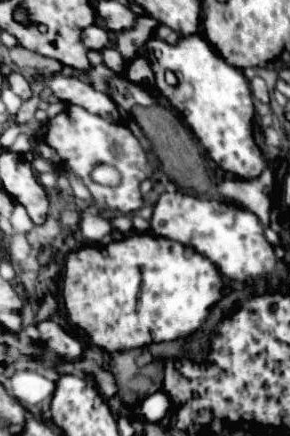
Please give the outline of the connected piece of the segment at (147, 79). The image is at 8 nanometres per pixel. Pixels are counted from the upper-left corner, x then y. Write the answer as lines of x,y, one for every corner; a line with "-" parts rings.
137,55
133,61
129,61
127,65
127,71
125,71
125,77
137,85
141,85
143,89
151,91
155,87
155,77
153,77
153,71
151,71
151,65
145,57

